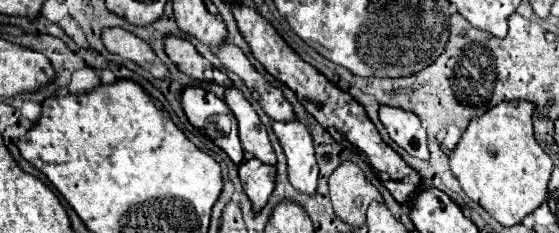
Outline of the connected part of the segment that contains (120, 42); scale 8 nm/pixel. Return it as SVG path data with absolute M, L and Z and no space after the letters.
M108 28L102 32L102 42L112 54L118 54L126 60L136 62L138 66L148 70L154 78L170 76L166 64L152 52L152 48L148 48L148 44L142 38L130 34L122 28Z

